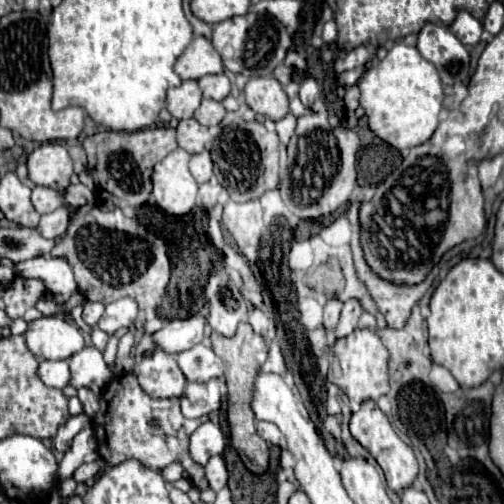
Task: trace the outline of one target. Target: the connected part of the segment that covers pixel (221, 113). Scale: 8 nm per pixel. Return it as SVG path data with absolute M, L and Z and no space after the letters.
M205 99L201 103L201 107L195 111L195 119L205 125L205 127L211 127L211 125L219 125L225 117L225 107L219 103L219 101L209 101Z

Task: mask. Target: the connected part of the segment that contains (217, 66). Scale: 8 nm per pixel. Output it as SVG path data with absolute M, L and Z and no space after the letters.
M195 37L175 63L175 73L183 81L199 79L203 75L215 75L221 71L223 71L223 61L219 53L213 49L211 41L207 41L205 37Z

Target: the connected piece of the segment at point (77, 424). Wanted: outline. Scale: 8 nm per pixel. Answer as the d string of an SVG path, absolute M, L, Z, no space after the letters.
M85 413L77 415L77 417L69 417L69 421L59 427L59 431L57 431L55 439L53 439L55 449L61 451L61 453L65 453L65 451L71 447L73 437L75 437L87 423L89 423L89 421L87 421L87 415L85 415Z

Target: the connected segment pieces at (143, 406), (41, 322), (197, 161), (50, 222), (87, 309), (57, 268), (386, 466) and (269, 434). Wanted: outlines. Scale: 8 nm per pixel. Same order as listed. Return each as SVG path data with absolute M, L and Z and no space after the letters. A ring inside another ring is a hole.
M119 375L111 381L109 389L101 395L101 411L97 413L93 427L95 427L95 437L99 443L99 455L111 463L111 465L119 465L127 459L137 459L141 465L153 469L153 471L161 471L165 465L179 461L183 465L183 469L189 473L191 483L195 489L205 489L207 479L203 475L203 467L195 465L191 461L191 457L141 457L141 445L145 441L145 437L149 439L161 439L163 445L167 447L169 453L187 453L189 447L189 437L191 433L203 423L203 419L185 419L181 409L179 409L179 399L177 397L169 397L169 399L153 399L147 393L141 393L141 385L137 381L135 375ZM141 419L157 419L159 427L153 427L149 423L141 423Z
M39 317L31 321L25 341L37 359L67 359L85 347L81 329L61 317Z
M209 151L193 155L191 169L193 169L193 177L197 179L197 183L209 181L209 177L211 177L211 157L209 157Z
M61 205L53 213L47 213L39 221L39 233L47 239L59 239L69 223L69 205Z
M87 301L85 307L83 307L83 321L89 323L89 325L97 325L97 321L101 319L105 311L105 305L103 303L93 303L93 301Z
M35 257L31 261L11 263L5 261L5 267L11 265L13 273L25 279L41 279L47 289L47 297L55 303L65 303L73 293L77 293L77 283L73 279L71 267L63 261L63 257Z
M369 399L369 401L363 401L361 403L361 409L355 411L351 415L351 419L349 419L349 431L371 453L371 457L379 463L379 467L383 469L383 473L387 477L387 483L389 483L389 487L393 491L399 493L401 489L411 487L411 483L417 477L417 469L419 469L417 459L413 455L413 449L399 439L399 435L391 427L387 415L375 405L375 401Z
M259 421L259 423L257 423L257 433L259 433L267 443L273 443L273 445L277 445L277 447L281 447L281 449L285 449L285 447L287 447L283 433L281 433L281 431L279 431L279 427L277 427L277 425L273 425L273 423Z

